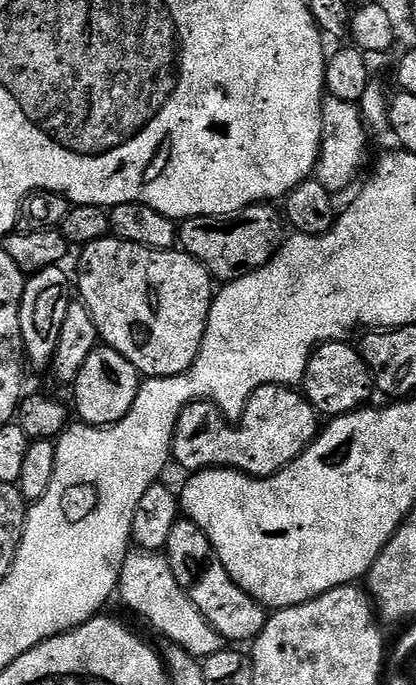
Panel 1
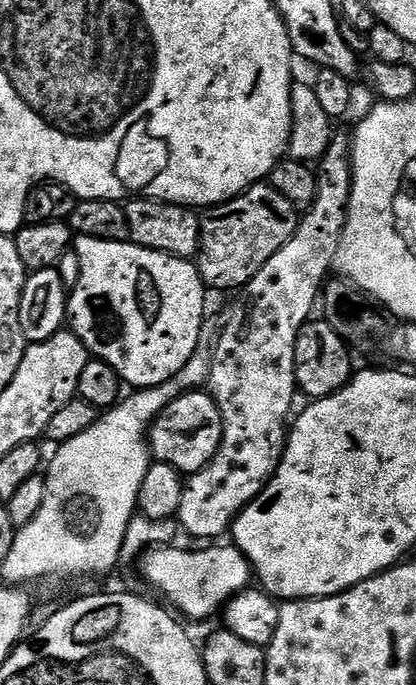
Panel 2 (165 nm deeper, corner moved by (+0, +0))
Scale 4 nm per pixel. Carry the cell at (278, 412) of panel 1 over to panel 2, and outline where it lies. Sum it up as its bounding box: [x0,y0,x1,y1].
[147,390,224,474]

